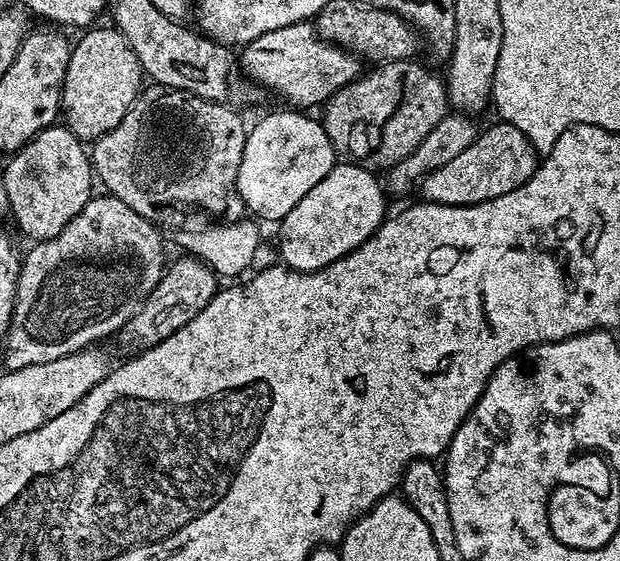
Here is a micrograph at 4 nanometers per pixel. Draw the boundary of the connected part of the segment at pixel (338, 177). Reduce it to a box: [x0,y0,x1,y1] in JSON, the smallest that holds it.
[280,163,379,273]

